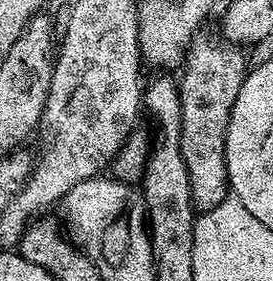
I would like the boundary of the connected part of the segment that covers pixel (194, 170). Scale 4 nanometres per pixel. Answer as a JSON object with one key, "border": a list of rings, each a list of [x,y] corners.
{"border":[[[197,34],[188,46],[188,54],[182,60],[184,76],[178,79],[182,105],[182,161],[186,163],[192,202],[201,212],[210,210],[230,195],[224,138],[228,132],[232,106],[246,74],[246,55],[241,48],[225,42],[223,38],[211,39],[204,34]]]}

